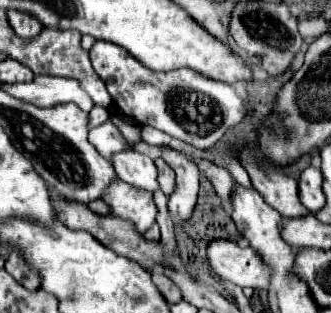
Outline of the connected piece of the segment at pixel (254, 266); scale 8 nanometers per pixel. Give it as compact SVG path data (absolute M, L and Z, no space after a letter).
M215 239L207 243L207 261L217 277L239 287L265 289L269 287L271 271L261 263L261 257L251 247L241 249L235 241Z

